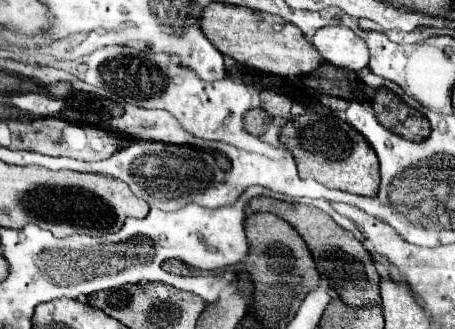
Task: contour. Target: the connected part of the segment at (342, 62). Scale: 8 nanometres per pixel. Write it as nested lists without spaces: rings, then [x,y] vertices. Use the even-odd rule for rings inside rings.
[[[342,24],[320,28],[310,42],[326,62],[338,68],[358,72],[368,66],[370,54],[364,40]]]

